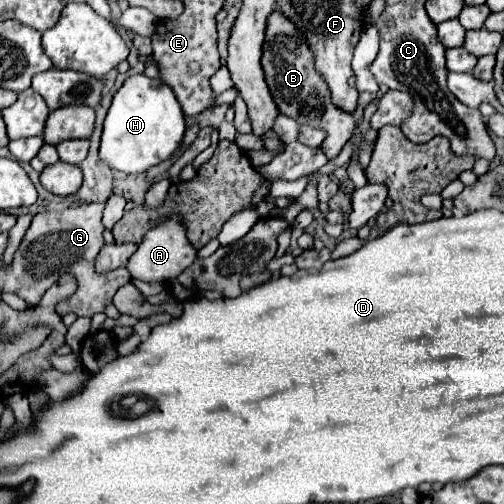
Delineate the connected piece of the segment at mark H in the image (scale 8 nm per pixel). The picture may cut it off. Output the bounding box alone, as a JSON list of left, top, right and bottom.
[100,74,186,174]

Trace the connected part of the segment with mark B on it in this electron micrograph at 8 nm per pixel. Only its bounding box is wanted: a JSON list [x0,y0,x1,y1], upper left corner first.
[262,10,356,160]

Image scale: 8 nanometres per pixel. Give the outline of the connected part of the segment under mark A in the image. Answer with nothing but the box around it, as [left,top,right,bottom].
[126,216,196,282]

